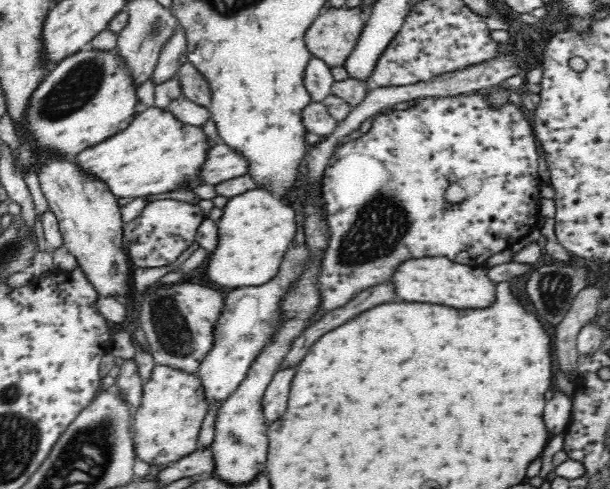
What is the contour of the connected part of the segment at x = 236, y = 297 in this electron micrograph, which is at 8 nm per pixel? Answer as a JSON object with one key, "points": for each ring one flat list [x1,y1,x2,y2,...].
{"points":[[306,243,292,245,287,251,288,255,280,264,274,279,268,280,261,286,235,288,226,293,224,309,218,318,215,327,215,342,213,348,204,356,197,376,204,388,204,398,210,404,224,401,236,391,242,379,246,377,252,361,268,343,270,335,276,333,282,318,278,317,278,307,282,295,290,289,290,285,304,273,309,264,310,248]]}

